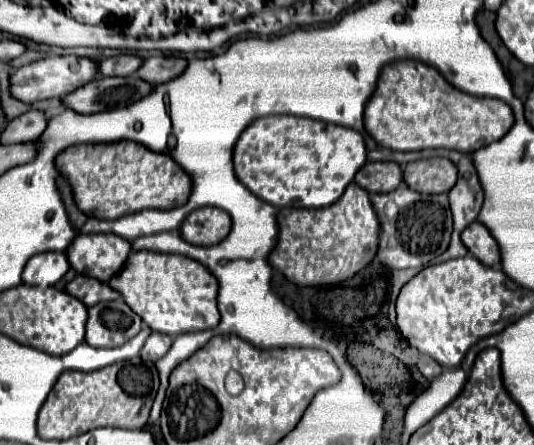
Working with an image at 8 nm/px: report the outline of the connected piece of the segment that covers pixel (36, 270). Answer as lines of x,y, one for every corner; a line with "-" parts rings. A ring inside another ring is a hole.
42,252
28,260
22,280
34,286
54,286
68,270
70,264
64,252

